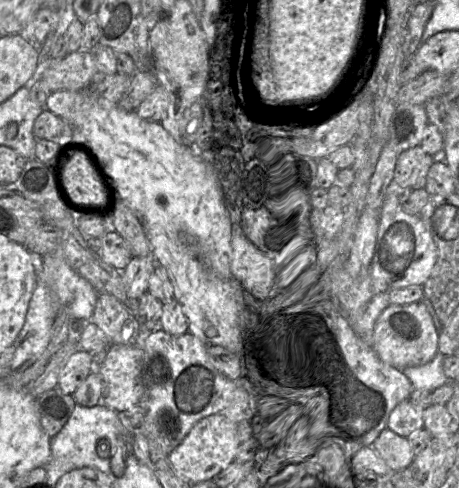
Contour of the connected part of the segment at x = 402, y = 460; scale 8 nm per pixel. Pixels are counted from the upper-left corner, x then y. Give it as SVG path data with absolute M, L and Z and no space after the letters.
M389 428L386 429L382 436L379 456L394 472L410 467L415 458L409 440Z

